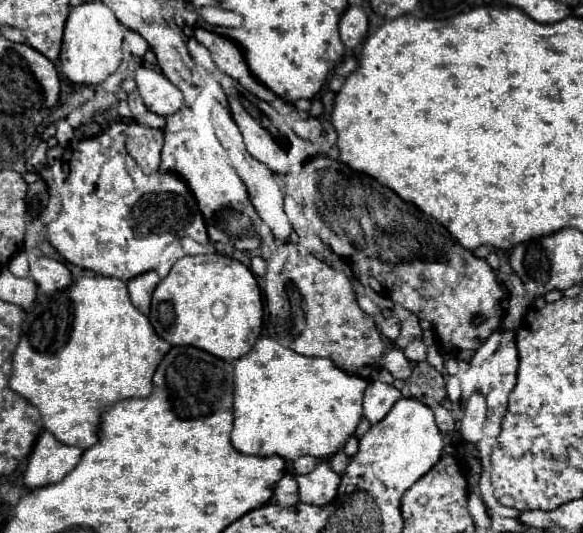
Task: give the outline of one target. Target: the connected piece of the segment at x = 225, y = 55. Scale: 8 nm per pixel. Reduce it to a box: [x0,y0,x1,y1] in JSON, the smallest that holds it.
[194,28,276,104]

